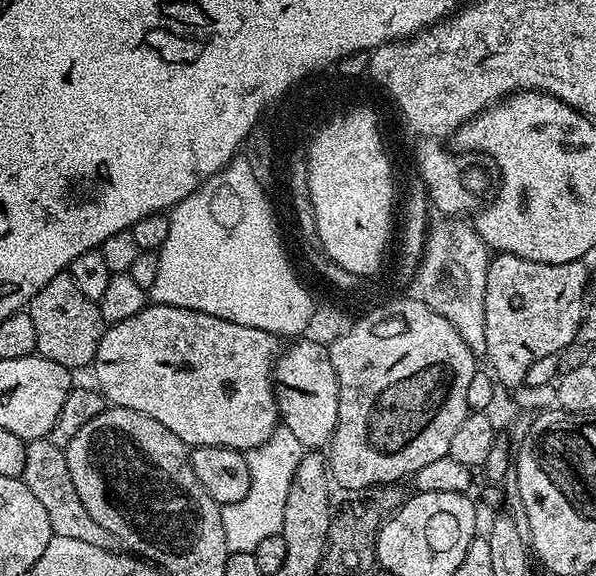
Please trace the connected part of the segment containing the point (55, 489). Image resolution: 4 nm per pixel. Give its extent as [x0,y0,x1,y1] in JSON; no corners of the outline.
[21,438,114,549]

